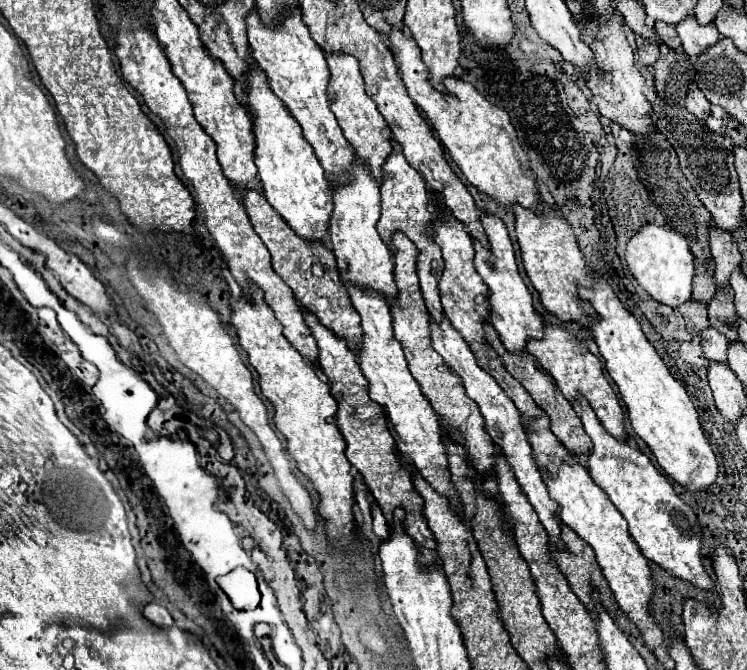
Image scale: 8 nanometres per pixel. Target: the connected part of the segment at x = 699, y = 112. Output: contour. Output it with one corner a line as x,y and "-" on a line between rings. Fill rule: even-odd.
694,86
688,96
686,96
686,110
692,112
694,116
698,116
700,120
706,120
710,116
710,102
706,100
706,96

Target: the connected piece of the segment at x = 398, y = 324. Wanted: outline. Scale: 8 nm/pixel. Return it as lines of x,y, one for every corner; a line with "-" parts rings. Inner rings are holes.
404,232
392,234
392,246
394,246
394,262
396,262
394,280
396,280
396,286
398,286
396,302
390,306
392,322
394,322
394,336
404,348
410,372
416,378
416,382
420,384
422,394
428,398
428,402
432,404
436,414
442,416
444,426
448,428
450,436
468,448
470,460
474,460
474,468
480,474
486,476
486,494
498,496
496,480
492,476
492,466
494,466
494,456
496,456
494,450
496,448
494,448
492,438
484,430
484,418
480,414
480,408
476,406
474,400
470,400
466,396
460,376
456,372
452,372
444,364
442,356
432,348
432,338
430,338
430,332
428,332
428,310
426,310
420,286
418,286
418,276
416,276
418,248
414,246
414,242

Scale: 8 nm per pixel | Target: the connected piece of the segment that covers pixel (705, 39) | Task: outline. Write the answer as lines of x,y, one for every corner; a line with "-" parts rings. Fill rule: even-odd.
688,16
686,20
682,20
676,26
676,30
678,30
678,36
682,40
682,48
684,48
684,52
688,56
700,56
710,46
714,46
718,42
718,38
720,38
714,24
700,26
700,24
696,24
694,16

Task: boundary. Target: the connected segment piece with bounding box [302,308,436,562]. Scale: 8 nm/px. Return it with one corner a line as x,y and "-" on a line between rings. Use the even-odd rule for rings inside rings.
302,308
302,314
304,314
304,322
308,324
308,328
318,344
318,370
330,382
330,394
338,402
336,426
346,442
346,456
348,456
350,464
354,468
358,468
358,472
362,474
364,482
368,484
370,492
374,494
376,502
380,504
388,524
392,522
394,508
400,506
406,510
406,524
404,526
406,526
406,532
416,540
416,544
422,550
420,562
432,562
432,560
436,562
436,540
426,524
424,514
422,514
424,502
414,488
410,470
400,460
400,454
396,450
396,442
394,442
392,434
388,432
384,410
380,408
380,404
372,402
368,396
368,382
364,380
362,372
356,364
356,354
350,350
348,340
336,336
330,328
326,328
316,318
316,314
308,312
306,308

